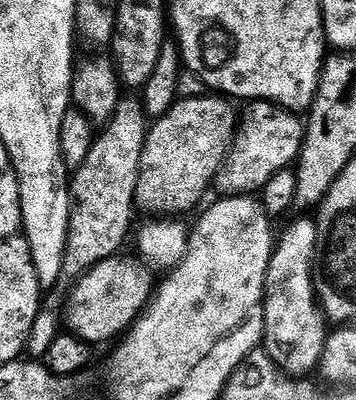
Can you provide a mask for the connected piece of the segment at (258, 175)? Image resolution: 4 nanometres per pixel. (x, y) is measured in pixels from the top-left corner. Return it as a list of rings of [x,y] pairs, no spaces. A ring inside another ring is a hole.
[[[255,100],[250,103],[247,111],[242,111],[241,123],[235,138],[235,145],[227,156],[225,163],[225,178],[232,186],[234,193],[239,196],[251,196],[262,191],[265,184],[277,172],[294,167],[299,161],[299,154],[303,151],[303,135],[305,133],[305,122],[298,113],[287,110],[283,106],[277,106],[274,102]]]

